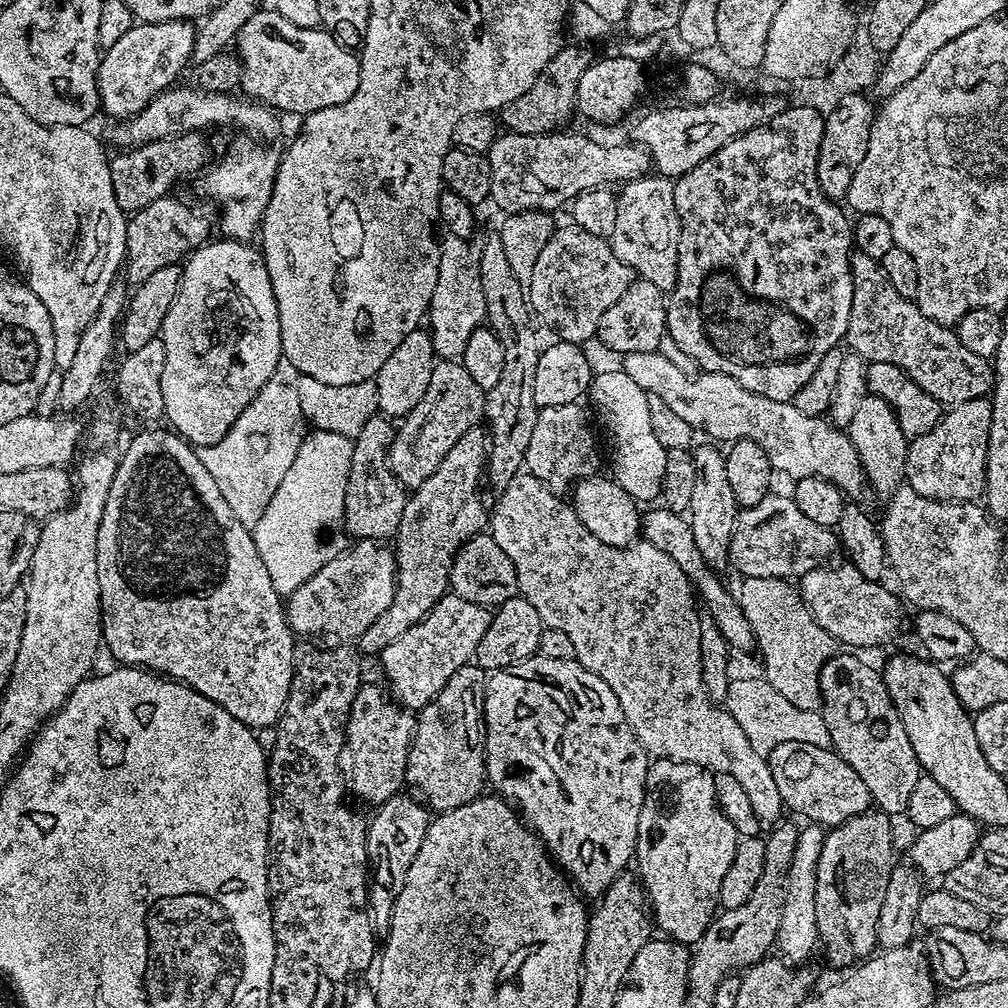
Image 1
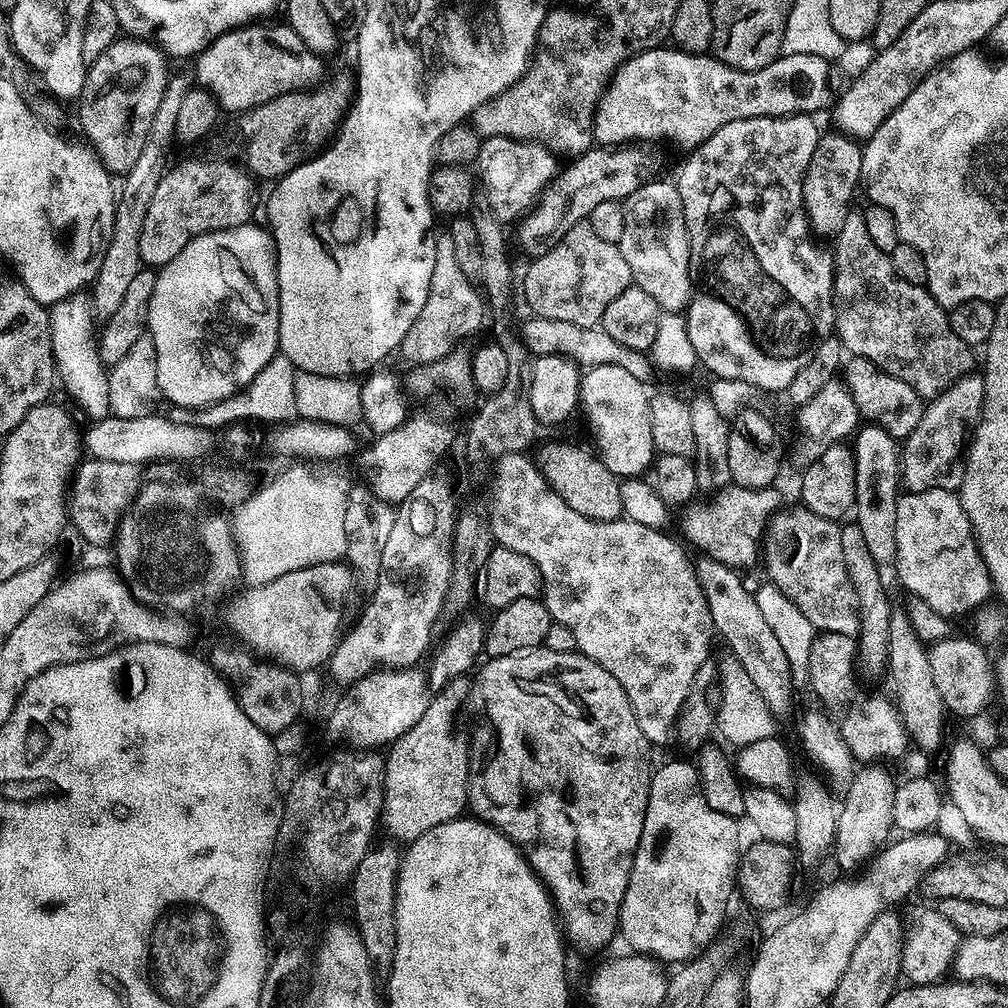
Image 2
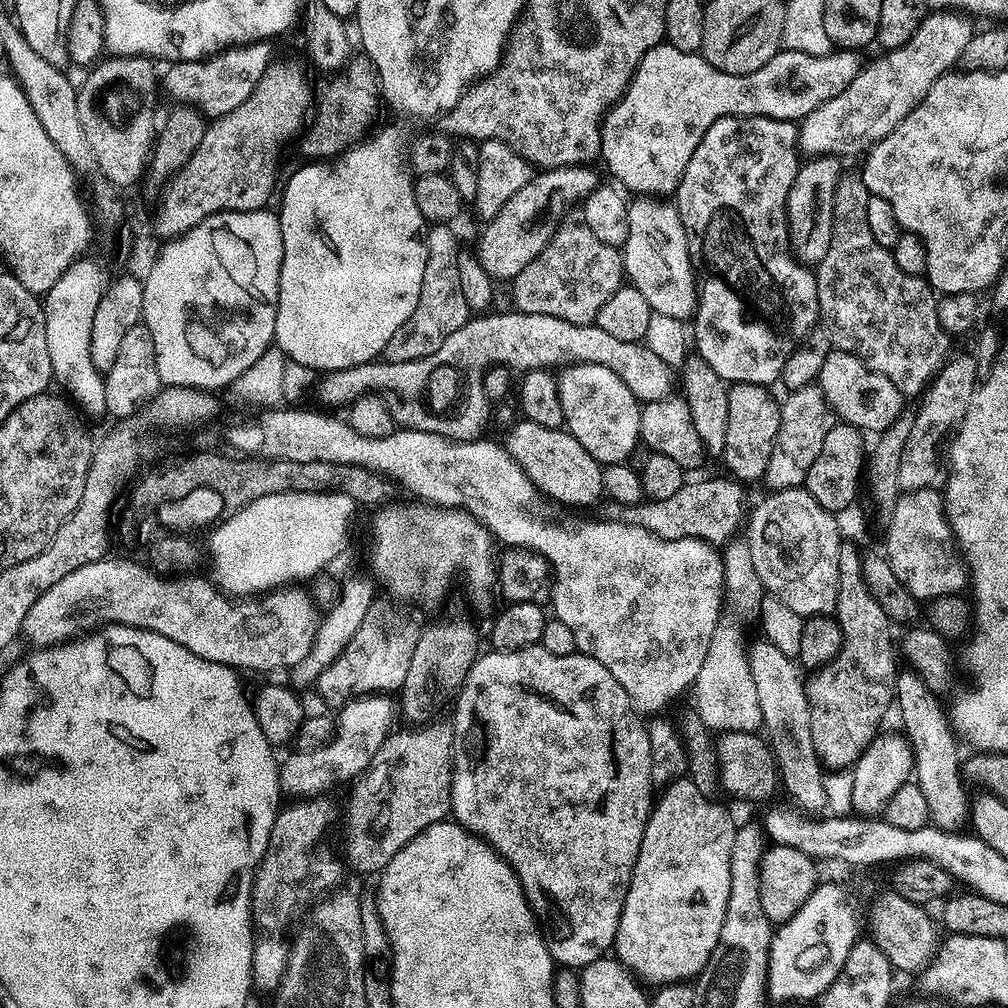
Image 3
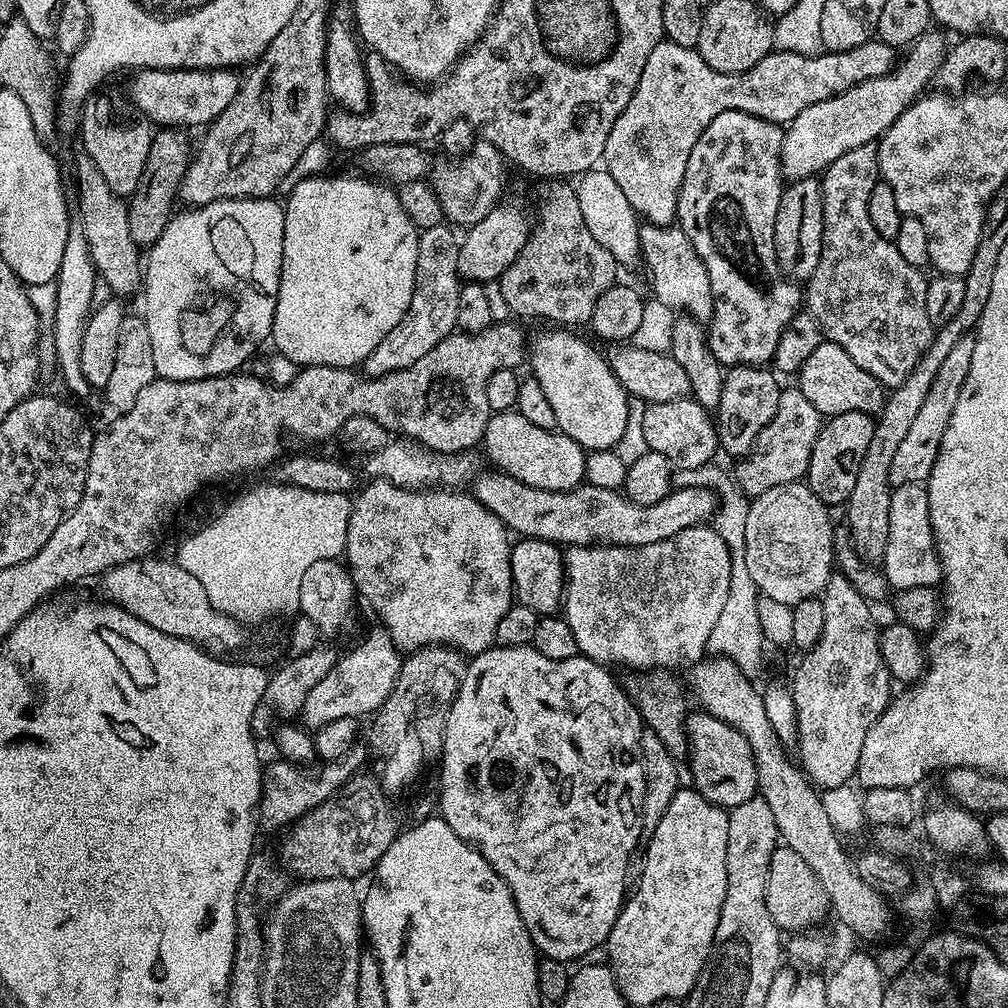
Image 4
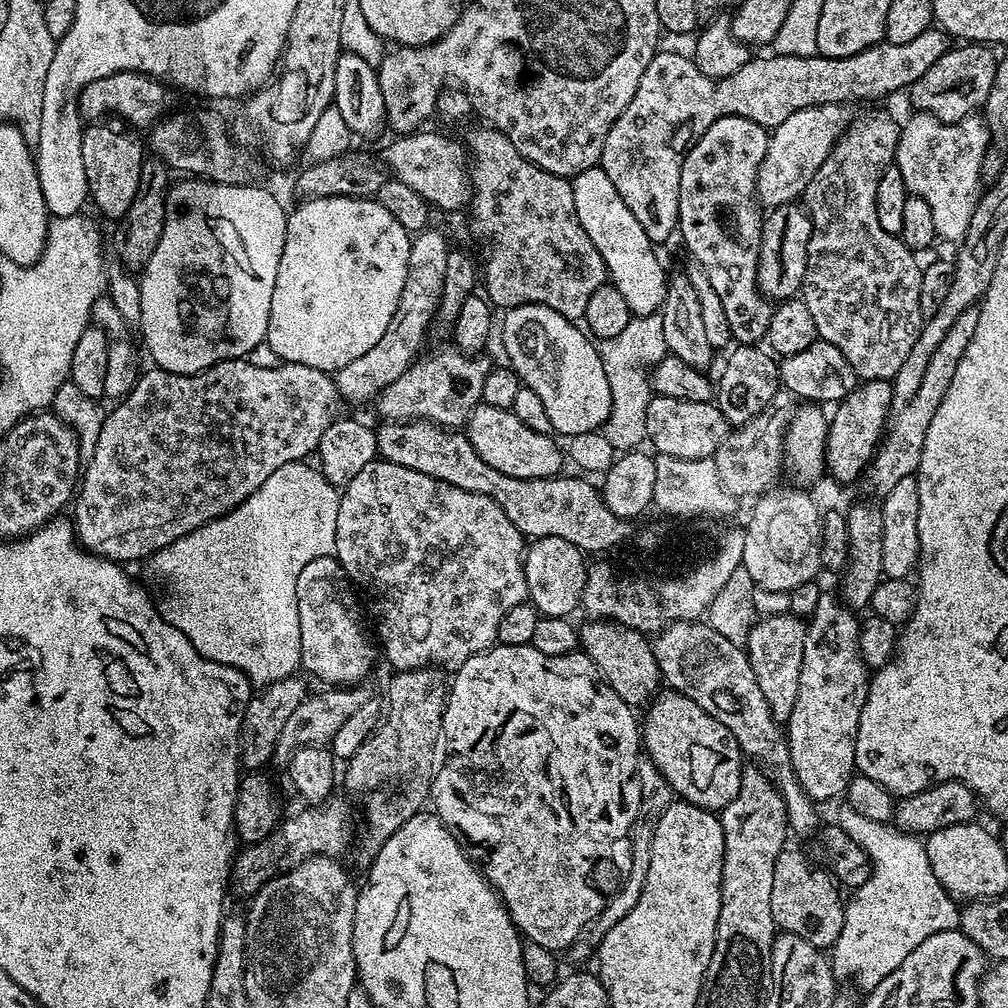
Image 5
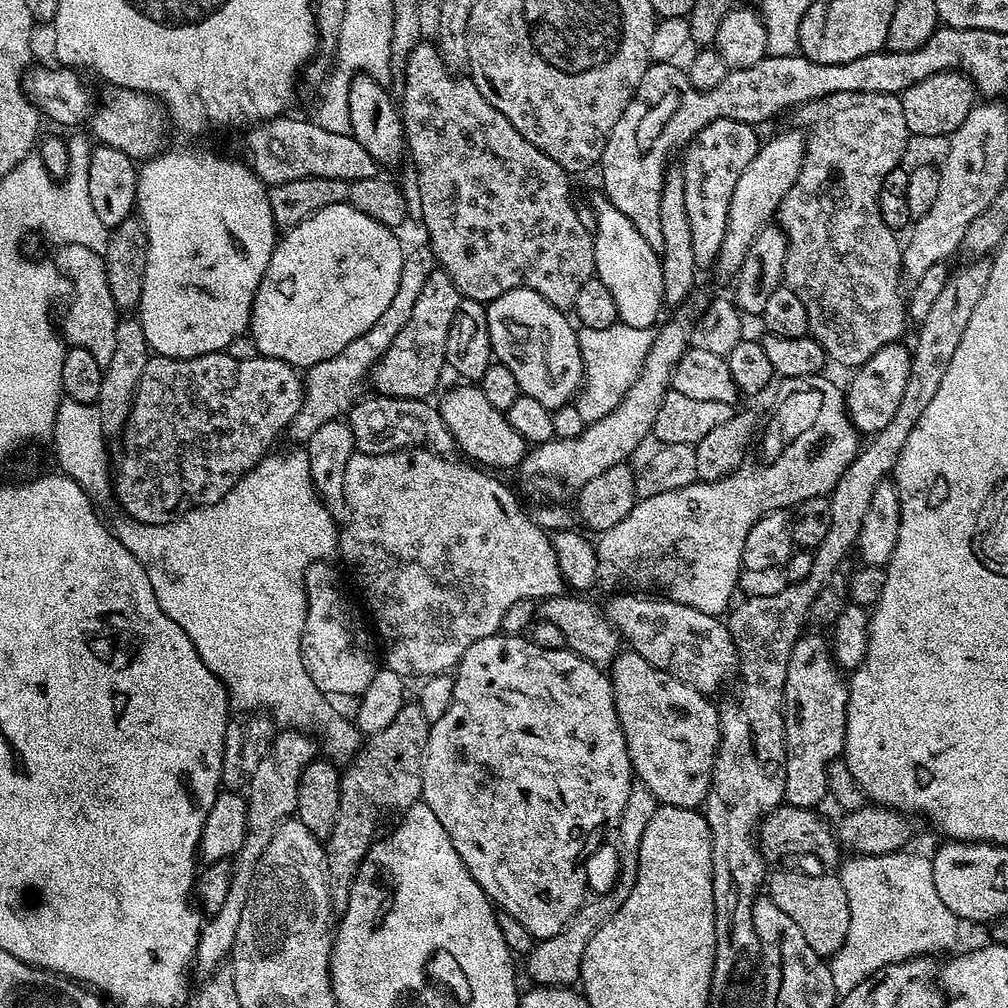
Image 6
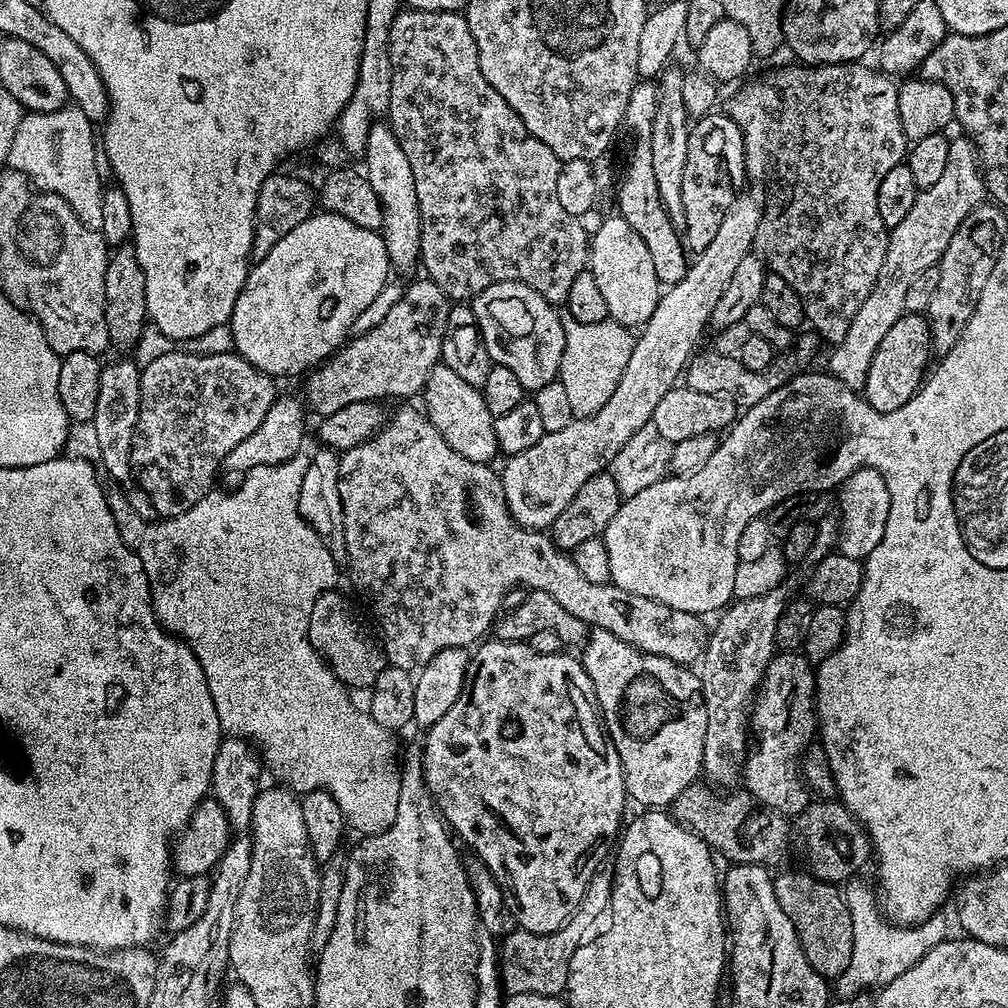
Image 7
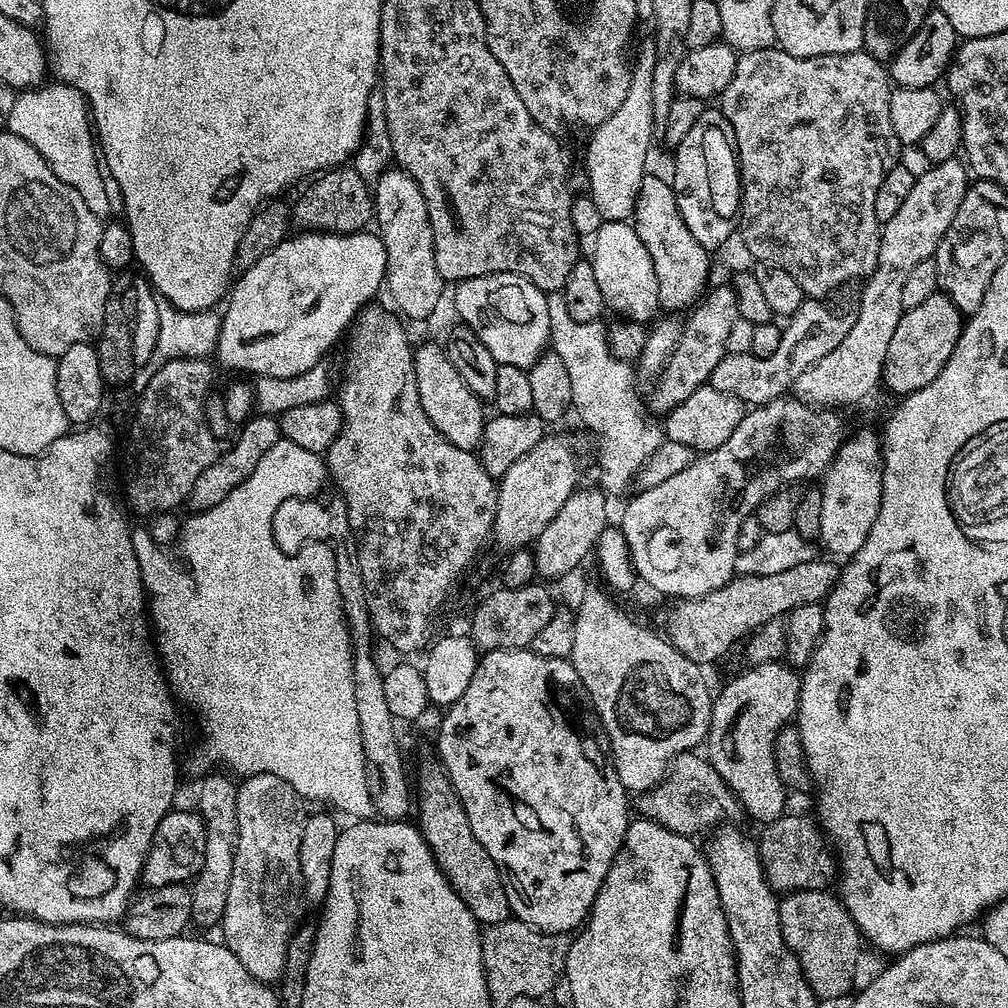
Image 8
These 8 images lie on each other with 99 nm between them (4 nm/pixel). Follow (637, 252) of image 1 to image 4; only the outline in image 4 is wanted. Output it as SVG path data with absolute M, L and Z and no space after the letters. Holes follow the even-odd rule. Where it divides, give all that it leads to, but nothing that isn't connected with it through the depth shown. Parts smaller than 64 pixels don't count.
M647 222L640 225L640 255L643 263L648 263L648 272L652 275L651 295L658 302L665 303L673 310L685 308L691 319L708 322L712 318L712 291L710 278L702 258L678 226L661 226Z

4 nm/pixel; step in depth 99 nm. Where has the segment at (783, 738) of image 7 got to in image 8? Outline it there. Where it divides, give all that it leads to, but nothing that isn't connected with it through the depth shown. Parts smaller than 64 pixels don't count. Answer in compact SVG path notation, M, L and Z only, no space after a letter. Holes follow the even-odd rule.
M784 662L753 664L747 670L715 693L706 758L736 796L741 809L763 826L786 812L784 803L789 793L776 769L776 736L795 717L801 673Z

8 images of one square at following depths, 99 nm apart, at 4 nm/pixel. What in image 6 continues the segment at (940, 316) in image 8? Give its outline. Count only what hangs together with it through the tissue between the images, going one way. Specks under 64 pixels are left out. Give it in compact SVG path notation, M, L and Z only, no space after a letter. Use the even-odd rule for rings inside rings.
M893 342L882 346L882 350L875 352L865 364L855 369L852 385L846 388L846 403L848 405L849 415L853 423L861 433L872 432L871 434L879 434L893 418L896 417L898 406L902 402L902 394L906 394L906 384L910 378L910 368L912 366L912 355L909 345L908 348L904 342Z

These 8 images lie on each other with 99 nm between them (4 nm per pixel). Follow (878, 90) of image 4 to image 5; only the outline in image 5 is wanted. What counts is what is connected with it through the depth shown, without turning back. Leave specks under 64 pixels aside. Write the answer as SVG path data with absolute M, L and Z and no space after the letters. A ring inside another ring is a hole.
M822 104L815 108L803 108L790 114L786 122L771 129L766 158L762 158L762 166L756 175L756 194L759 203L763 207L765 204L765 209L771 210L801 199L810 178L814 178L818 166L822 166L829 150L835 146L845 127L844 110L838 104Z

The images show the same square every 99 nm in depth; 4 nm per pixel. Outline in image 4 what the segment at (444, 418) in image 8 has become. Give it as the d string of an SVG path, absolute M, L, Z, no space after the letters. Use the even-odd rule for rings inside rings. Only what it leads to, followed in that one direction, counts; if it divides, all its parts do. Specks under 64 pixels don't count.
M515 410L492 412L489 415L488 425L484 427L483 448L501 473L512 476L526 486L566 492L580 486L584 480L585 449L559 430L549 430L534 426L534 422L526 422L526 418L522 418L522 414Z

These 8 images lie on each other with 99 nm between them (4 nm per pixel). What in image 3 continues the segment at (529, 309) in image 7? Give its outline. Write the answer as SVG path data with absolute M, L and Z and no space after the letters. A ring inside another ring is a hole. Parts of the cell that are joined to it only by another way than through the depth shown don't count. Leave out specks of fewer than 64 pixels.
M568 366L559 373L560 397L566 431L601 466L623 464L640 439L641 401L630 394L630 386L614 370L591 366Z

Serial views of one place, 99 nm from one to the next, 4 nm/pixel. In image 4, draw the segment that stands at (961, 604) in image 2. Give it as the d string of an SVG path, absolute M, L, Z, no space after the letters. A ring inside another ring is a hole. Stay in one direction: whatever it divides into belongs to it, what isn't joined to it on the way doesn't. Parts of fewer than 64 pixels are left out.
M923 483L898 484L891 489L889 538L886 543L882 571L893 589L926 586L931 588L941 583L940 557L936 555L936 539L930 526L930 506L928 505L928 489Z

